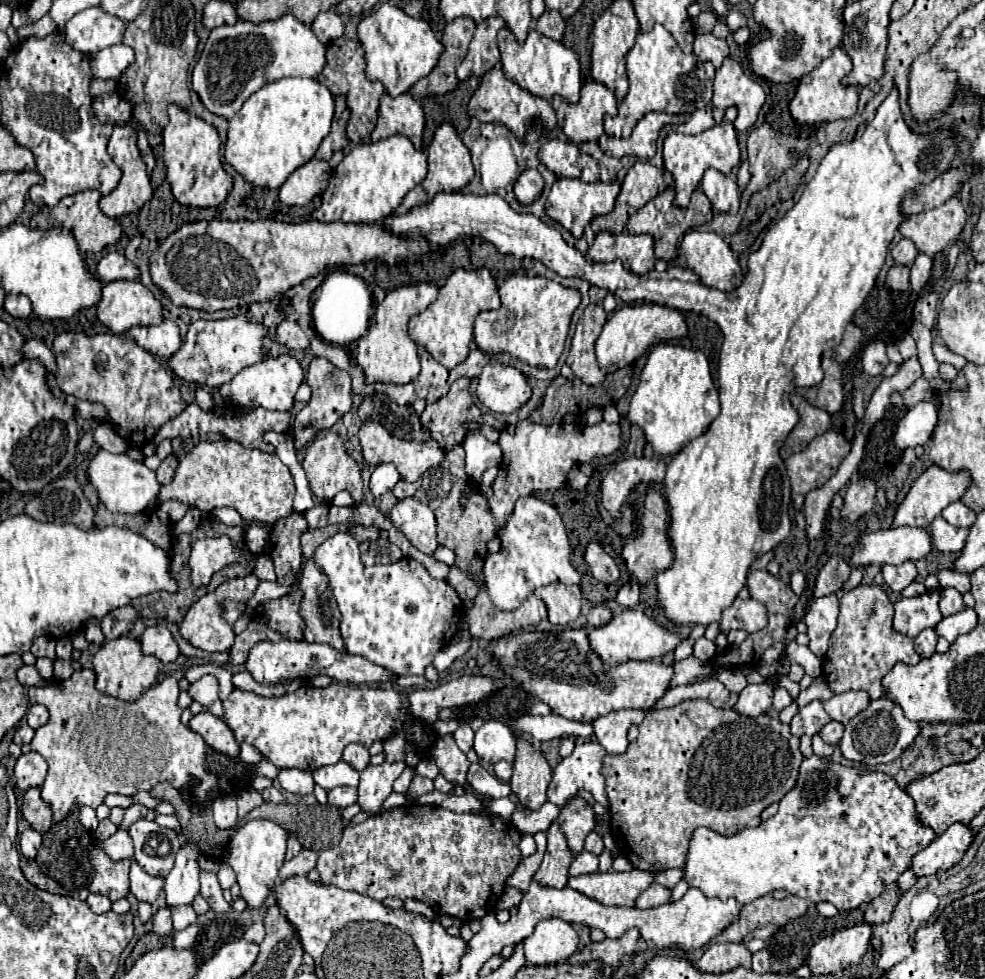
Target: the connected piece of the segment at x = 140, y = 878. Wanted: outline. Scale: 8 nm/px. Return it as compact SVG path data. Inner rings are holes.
M132 860L132 868L130 868L130 892L136 896L138 902L148 902L154 904L160 890L164 886L164 878L152 878L150 874L146 874L140 866L136 866L136 862Z

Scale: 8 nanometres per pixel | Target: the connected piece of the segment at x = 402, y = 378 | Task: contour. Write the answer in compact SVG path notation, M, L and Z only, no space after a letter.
M414 284L400 286L386 294L386 298L376 306L374 318L370 322L368 334L358 340L356 362L364 370L366 384L390 382L390 384L408 384L414 382L420 372L420 358L416 344L408 336L408 320L424 312L436 300L438 288L434 284Z

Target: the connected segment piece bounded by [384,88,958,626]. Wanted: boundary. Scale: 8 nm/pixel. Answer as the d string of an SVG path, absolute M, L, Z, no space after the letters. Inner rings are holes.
M892 88L886 100L878 106L876 116L862 128L852 140L834 144L822 158L816 176L806 184L804 194L782 220L772 226L758 252L748 258L748 274L744 282L726 298L718 298L716 288L704 286L698 276L688 268L668 268L666 272L650 270L648 274L636 276L624 270L622 262L592 262L584 258L574 246L568 246L560 232L546 226L532 214L514 212L508 202L496 194L474 196L474 194L436 194L426 206L412 208L408 214L392 214L384 220L384 226L408 238L424 236L434 246L446 246L458 236L482 236L492 242L502 254L514 254L518 258L536 258L560 276L576 276L588 280L594 286L612 290L624 302L654 302L678 310L694 310L714 320L724 332L724 344L718 362L718 384L720 384L720 414L710 424L708 432L692 440L682 452L678 452L666 472L664 496L670 506L668 540L674 552L674 562L668 570L656 574L658 602L664 616L672 624L702 624L710 626L720 622L720 614L728 608L738 592L746 586L746 574L750 564L768 550L776 548L790 534L790 480L786 466L778 454L784 438L796 426L796 410L788 402L790 384L816 386L822 382L820 358L824 348L834 348L842 340L846 324L854 312L864 304L870 290L874 288L876 276L888 254L888 246L906 218L902 214L902 200L908 192L920 184L930 184L936 176L946 172L958 156L956 130L934 130L930 134L914 132L902 118L898 90Z

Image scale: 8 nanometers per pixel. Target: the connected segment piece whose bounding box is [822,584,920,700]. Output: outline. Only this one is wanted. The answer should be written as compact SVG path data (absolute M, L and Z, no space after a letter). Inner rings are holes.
M856 586L840 598L838 626L830 636L830 648L822 662L822 672L830 688L840 694L848 690L868 690L872 700L884 696L882 678L888 674L896 662L916 664L920 656L914 652L912 640L896 634L892 630L892 602L886 592L872 586Z

